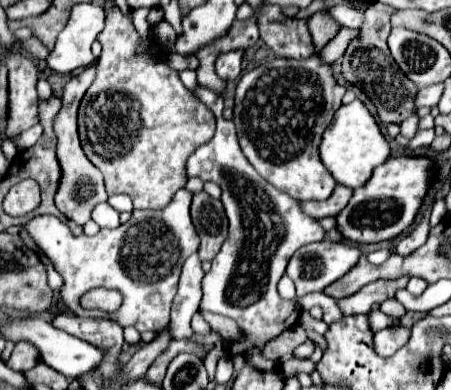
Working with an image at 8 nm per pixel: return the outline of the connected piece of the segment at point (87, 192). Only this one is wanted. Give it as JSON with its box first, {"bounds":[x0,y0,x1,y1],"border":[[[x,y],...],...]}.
{"bounds":[53,66,107,224],"border":[[[91,66],[89,70],[73,76],[65,88],[63,88],[63,106],[59,110],[59,114],[55,116],[53,122],[53,130],[57,136],[57,158],[59,158],[59,166],[61,166],[61,180],[59,180],[59,190],[55,192],[55,206],[73,222],[77,224],[85,224],[87,220],[91,220],[91,210],[97,202],[107,200],[107,192],[105,192],[105,184],[103,184],[103,176],[101,172],[87,160],[87,156],[81,150],[79,144],[79,136],[77,136],[77,108],[79,102],[83,98],[83,94],[87,92],[87,88],[91,86],[95,78],[95,66]]]}

